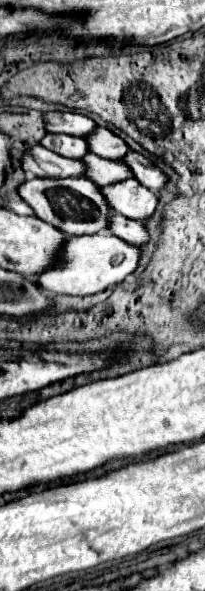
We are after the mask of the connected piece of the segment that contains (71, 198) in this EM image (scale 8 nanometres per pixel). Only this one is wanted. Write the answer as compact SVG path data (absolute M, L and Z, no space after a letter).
M32 178L18 186L18 194L40 220L52 224L66 236L106 232L106 216L110 206L106 206L106 200L102 200L98 186L86 178Z

